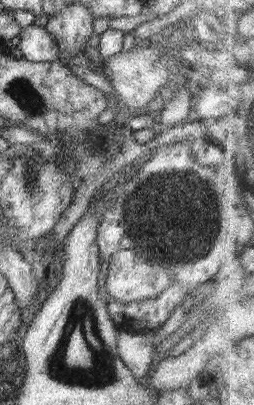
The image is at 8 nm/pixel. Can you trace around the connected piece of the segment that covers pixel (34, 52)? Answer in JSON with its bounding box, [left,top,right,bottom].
[17,24,62,62]

